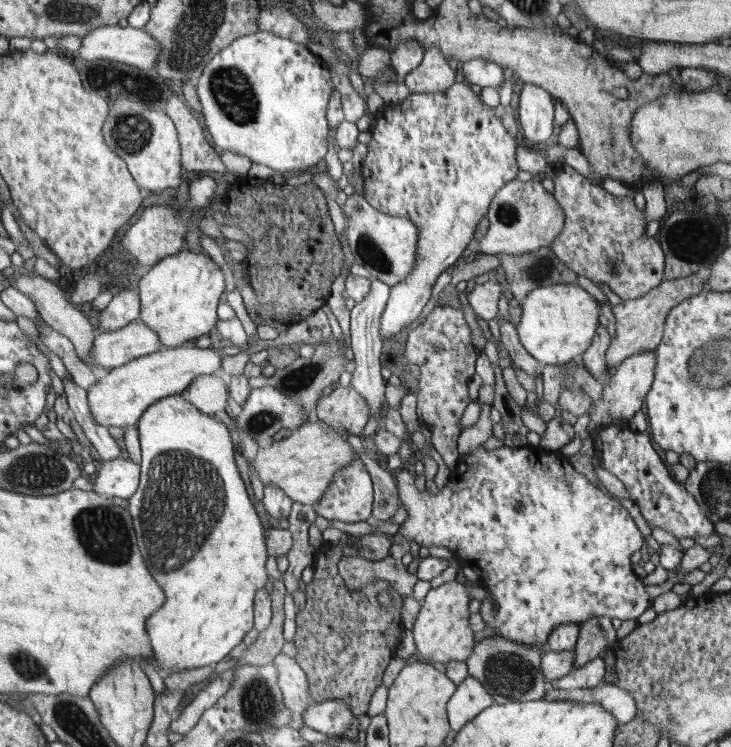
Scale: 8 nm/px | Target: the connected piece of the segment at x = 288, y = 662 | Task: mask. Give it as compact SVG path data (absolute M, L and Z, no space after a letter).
M283 652L278 653L273 662L278 666L278 684L285 694L285 708L293 715L290 727L300 730L306 726L302 720L303 713L307 712L314 702L310 694L310 677L305 670L302 670L295 658Z

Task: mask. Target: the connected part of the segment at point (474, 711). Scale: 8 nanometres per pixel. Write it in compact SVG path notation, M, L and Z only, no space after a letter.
M466 676L457 684L456 694L449 700L447 712L453 729L459 731L466 722L475 718L493 703L488 690L474 678Z

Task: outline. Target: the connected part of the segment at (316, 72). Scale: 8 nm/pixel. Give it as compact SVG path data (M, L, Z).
M254 32L234 39L218 51L206 72L198 77L198 98L206 130L216 147L248 156L254 164L264 164L276 173L292 177L318 164L328 152L329 122L326 118L328 100L336 90L333 73L321 57L311 53L297 41L288 40L272 32Z

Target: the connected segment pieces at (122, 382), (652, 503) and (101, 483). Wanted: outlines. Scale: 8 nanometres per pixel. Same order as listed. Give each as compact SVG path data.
M193 345L180 347L160 348L156 352L136 357L122 366L110 369L108 373L99 374L98 381L87 387L88 406L94 416L94 420L102 427L118 427L124 429L130 424L135 424L150 406L170 395L181 394L182 390L194 381L194 378L205 374L217 374L216 370L222 364L222 348L199 348Z
M614 425L594 434L592 438L595 455L602 462L601 468L608 470L626 486L629 498L638 505L649 526L662 528L677 539L708 537L715 532L712 522L702 513L692 494L685 490L682 483L672 480L660 456L652 448L648 434Z
M130 458L104 461L98 465L98 477L92 480L92 491L100 497L130 499L141 484L141 466Z

